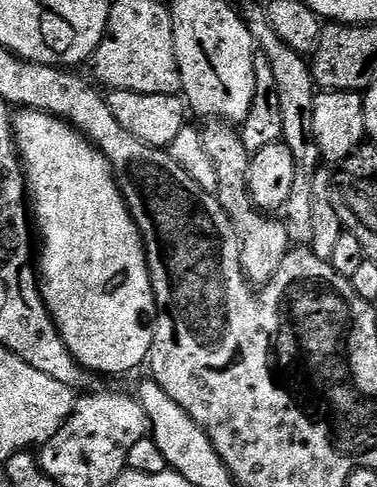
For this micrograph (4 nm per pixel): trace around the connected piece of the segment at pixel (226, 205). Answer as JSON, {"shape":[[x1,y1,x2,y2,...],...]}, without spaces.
{"shape":[[210,122,205,126,207,128,204,128,202,132,204,150,208,150,213,164,216,166,218,201,228,214,238,235,238,245,242,248,242,273,246,275,246,279,251,285,267,284,276,274,276,270,280,270,280,262,284,262,284,258,292,250,288,230,281,219,267,218,262,209,254,205,254,200,250,196,249,190,246,189,252,154,242,141,241,131,226,122]]}

